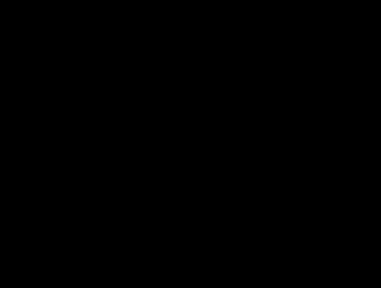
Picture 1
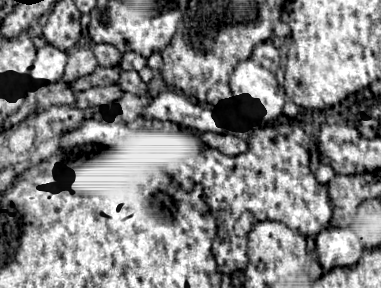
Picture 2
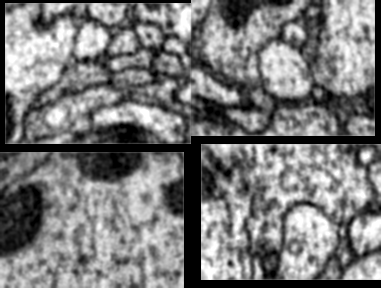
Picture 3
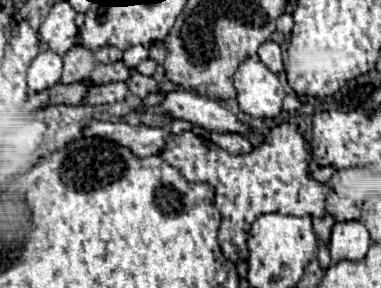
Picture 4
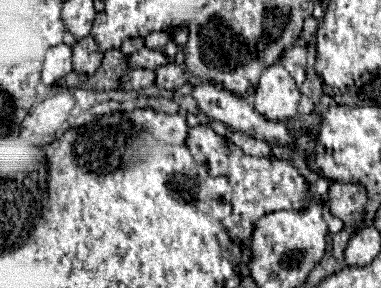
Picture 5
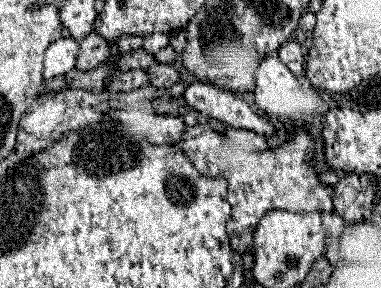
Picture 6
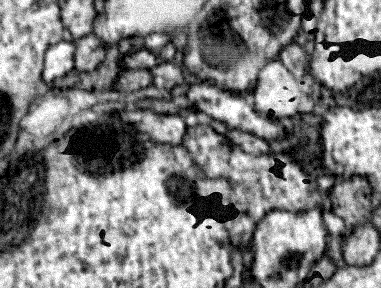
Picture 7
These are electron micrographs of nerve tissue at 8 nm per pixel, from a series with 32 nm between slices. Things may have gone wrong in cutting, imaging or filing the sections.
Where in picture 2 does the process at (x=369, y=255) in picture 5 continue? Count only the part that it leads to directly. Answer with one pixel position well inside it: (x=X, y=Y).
(x=336, y=246)

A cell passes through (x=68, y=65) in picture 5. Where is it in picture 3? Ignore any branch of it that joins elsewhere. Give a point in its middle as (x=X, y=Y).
(x=93, y=40)

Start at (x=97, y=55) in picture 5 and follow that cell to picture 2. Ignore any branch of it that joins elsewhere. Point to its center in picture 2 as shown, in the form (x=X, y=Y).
(x=84, y=62)

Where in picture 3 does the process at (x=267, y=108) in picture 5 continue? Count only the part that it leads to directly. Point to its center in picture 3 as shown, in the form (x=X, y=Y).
(x=285, y=72)

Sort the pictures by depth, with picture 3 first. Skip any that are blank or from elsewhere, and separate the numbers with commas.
3, 2, 4, 6, 7, 5

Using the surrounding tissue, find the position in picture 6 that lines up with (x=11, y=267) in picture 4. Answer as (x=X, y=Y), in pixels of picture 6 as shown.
(x=18, y=248)

